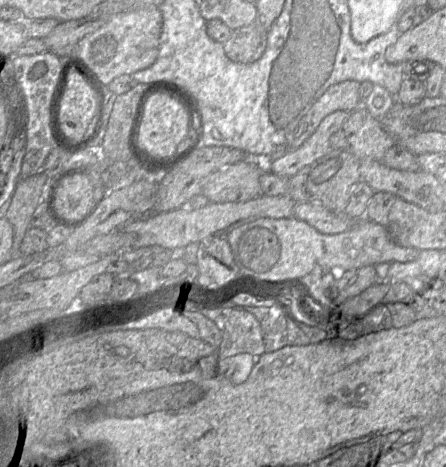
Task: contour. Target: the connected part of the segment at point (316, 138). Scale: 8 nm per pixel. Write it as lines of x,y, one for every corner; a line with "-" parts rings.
337,110
327,115
301,146
289,150
272,162
270,162
270,156
251,157
252,161
260,168
261,173
271,171
279,176
290,178
332,150
330,138
342,127
349,113

